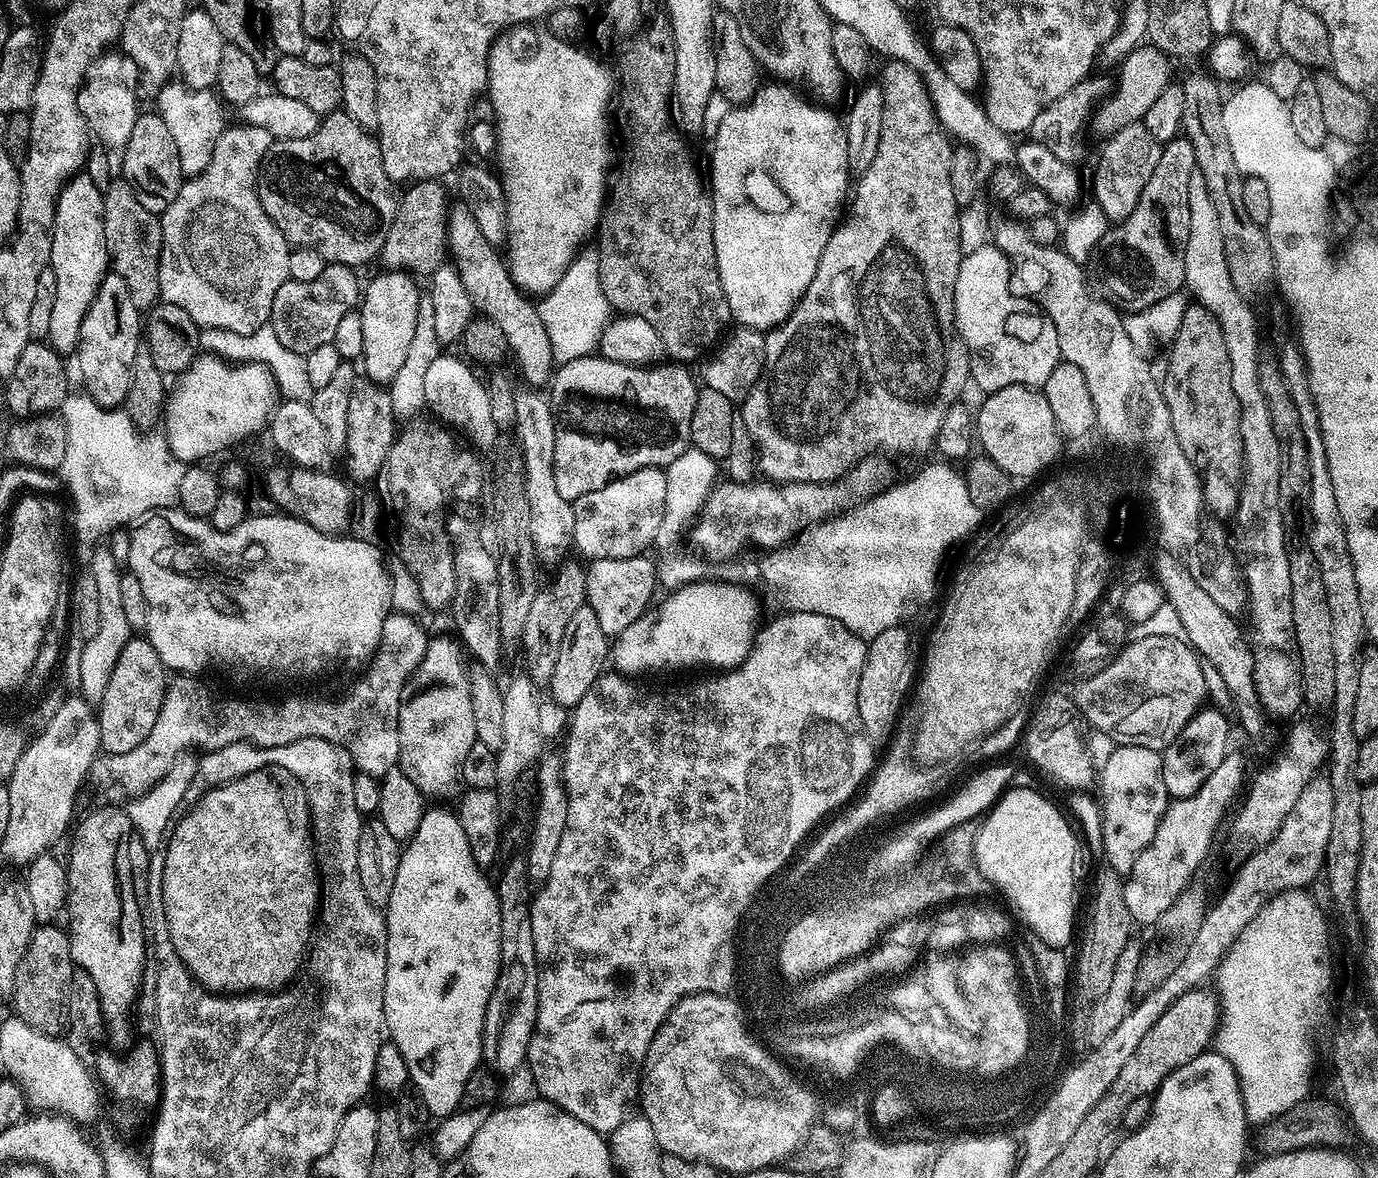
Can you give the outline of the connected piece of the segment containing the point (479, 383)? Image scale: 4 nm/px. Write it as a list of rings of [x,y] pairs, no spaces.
[[[441,354],[434,360],[425,375],[425,403],[429,409],[432,408],[431,413],[442,424],[464,432],[475,449],[486,450],[493,446],[500,427],[492,419],[490,400],[483,379],[472,372],[469,363],[460,360],[448,354]]]

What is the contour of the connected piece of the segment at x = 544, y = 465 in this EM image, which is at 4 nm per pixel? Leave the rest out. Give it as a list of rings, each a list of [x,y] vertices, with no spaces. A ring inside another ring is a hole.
[[[522,386],[514,391],[516,416],[513,429],[520,438],[521,467],[524,470],[524,489],[530,509],[530,536],[537,557],[544,563],[561,561],[566,548],[572,544],[574,528],[573,503],[562,498],[554,481],[554,445],[557,437],[556,417],[549,399],[539,391]]]

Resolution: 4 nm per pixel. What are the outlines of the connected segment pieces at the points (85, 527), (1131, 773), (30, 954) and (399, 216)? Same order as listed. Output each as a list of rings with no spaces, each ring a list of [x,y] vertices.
[[[69,394],[60,403],[58,415],[66,426],[66,462],[62,475],[64,484],[72,495],[72,504],[76,507],[72,520],[76,523],[76,536],[82,543],[95,545],[99,541],[96,539],[103,532],[112,532],[119,524],[131,525],[145,514],[171,508],[177,503],[186,464],[172,454],[163,435],[145,434],[128,417],[127,412],[120,408],[102,408],[87,394]]]
[[[1121,744],[1116,747],[1106,768],[1098,780],[1103,859],[1107,867],[1114,869],[1121,878],[1127,877],[1138,862],[1138,854],[1150,846],[1158,830],[1164,811],[1168,809],[1170,797],[1166,782],[1162,778],[1163,755],[1146,746]]]
[[[41,923],[33,930],[29,948],[18,963],[10,999],[15,1015],[25,1020],[39,1032],[60,1034],[69,1027],[70,1013],[74,1008],[74,998],[70,994],[74,965],[68,933],[59,923]]]
[[[439,179],[418,180],[396,205],[396,216],[392,219],[390,234],[380,251],[379,259],[388,270],[405,270],[420,278],[431,277],[445,263],[448,247],[448,216],[450,199]]]

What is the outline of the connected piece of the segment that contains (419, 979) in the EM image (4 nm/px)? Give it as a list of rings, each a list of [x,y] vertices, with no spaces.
[[[444,806],[429,807],[418,822],[411,840],[403,845],[398,862],[398,874],[394,878],[394,894],[390,894],[390,902],[386,909],[388,922],[388,937],[386,938],[386,986],[384,987],[384,1023],[391,1043],[402,1050],[402,1058],[406,1058],[408,1079],[414,1085],[415,1091],[426,1102],[429,1113],[433,1117],[445,1118],[461,1107],[463,1090],[473,1072],[481,1067],[482,1057],[482,1018],[486,1014],[486,1002],[490,1002],[490,994],[498,982],[500,969],[500,951],[502,950],[502,918],[498,910],[498,898],[491,879],[487,880],[478,869],[472,865],[472,848],[468,845],[468,836],[464,833],[465,825],[456,816],[455,811],[447,812]]]

